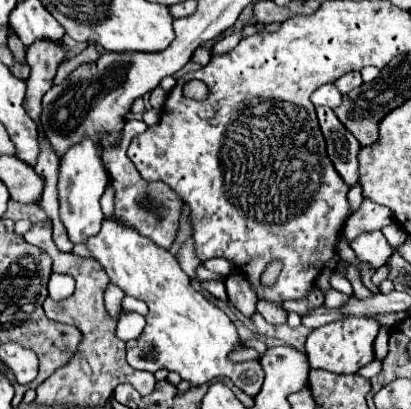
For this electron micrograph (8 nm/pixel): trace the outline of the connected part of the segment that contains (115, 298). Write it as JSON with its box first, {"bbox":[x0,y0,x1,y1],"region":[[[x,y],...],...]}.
{"bbox":[105,284,125,318],"region":[[[109,284],[107,290],[105,290],[105,308],[107,308],[107,312],[113,318],[117,318],[119,312],[121,312],[121,300],[123,300],[123,296],[125,294],[115,284]]]}

